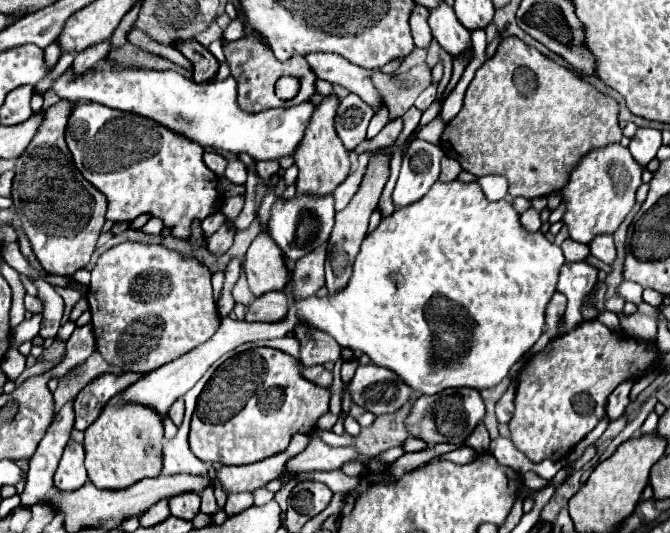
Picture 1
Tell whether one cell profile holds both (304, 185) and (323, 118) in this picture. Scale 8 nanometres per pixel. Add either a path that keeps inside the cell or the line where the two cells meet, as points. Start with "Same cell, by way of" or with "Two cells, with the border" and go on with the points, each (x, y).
Same cell, by way of (311, 152), (321, 142)

